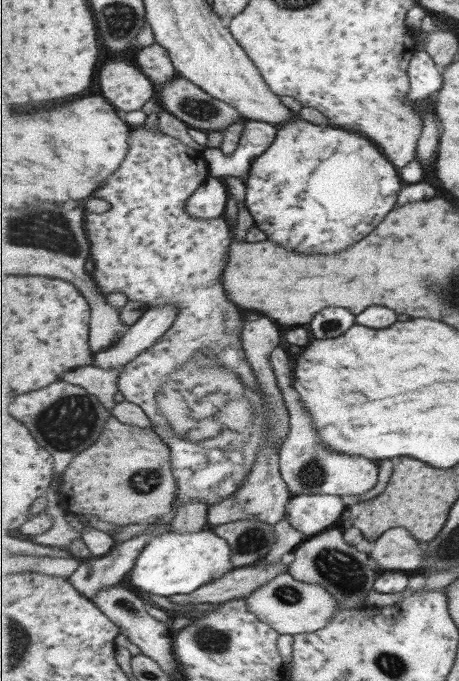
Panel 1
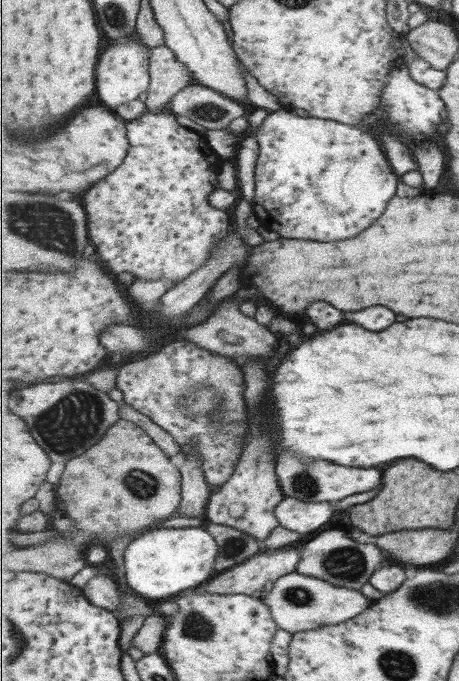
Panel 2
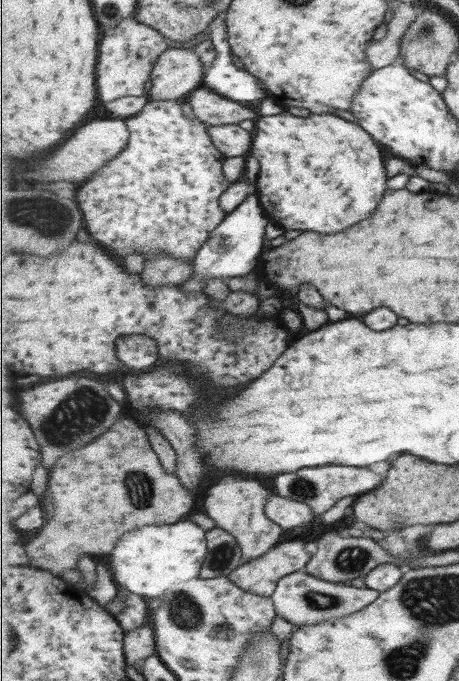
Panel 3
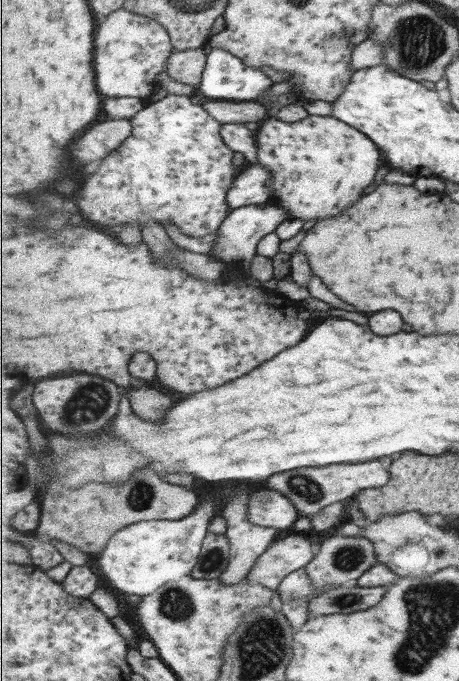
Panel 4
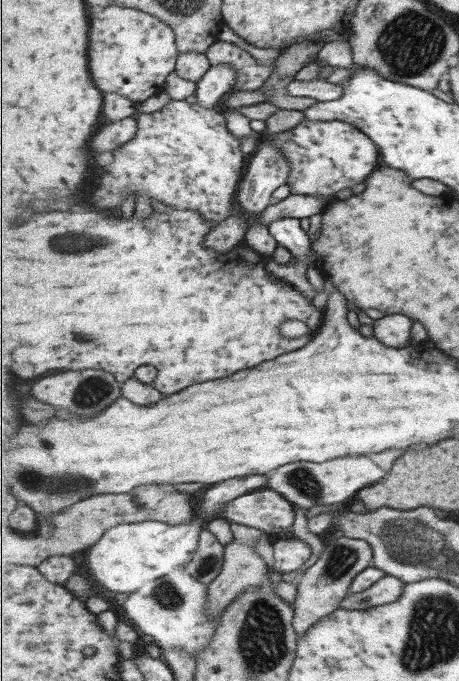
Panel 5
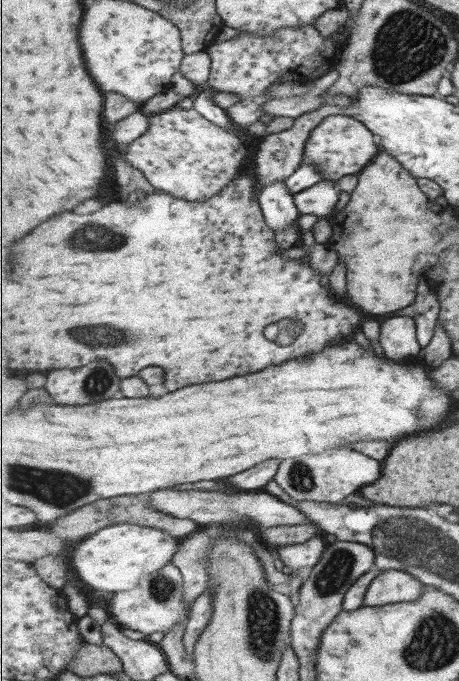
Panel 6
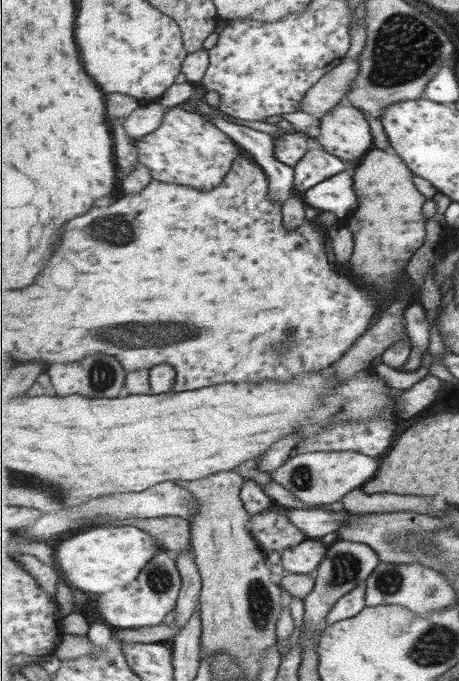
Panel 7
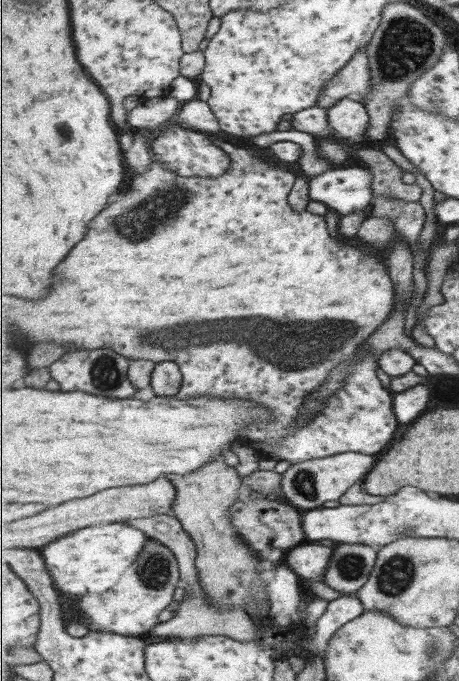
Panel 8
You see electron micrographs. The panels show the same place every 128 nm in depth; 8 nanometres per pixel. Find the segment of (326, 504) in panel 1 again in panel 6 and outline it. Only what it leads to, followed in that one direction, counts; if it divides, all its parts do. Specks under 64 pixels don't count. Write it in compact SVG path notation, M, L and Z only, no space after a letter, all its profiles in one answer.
M166 488L166 490L157 490L155 493L149 494L149 496L151 498L151 506L155 506L155 510L163 510L165 514L173 514L175 518L191 519L197 522L199 526L205 527L213 523L230 521L231 519L246 520L249 518L260 527L295 526L307 524L310 520L301 509L297 509L291 504L286 504L263 490L240 492L231 496L231 494L219 492L201 492L201 490L181 492L181 490Z

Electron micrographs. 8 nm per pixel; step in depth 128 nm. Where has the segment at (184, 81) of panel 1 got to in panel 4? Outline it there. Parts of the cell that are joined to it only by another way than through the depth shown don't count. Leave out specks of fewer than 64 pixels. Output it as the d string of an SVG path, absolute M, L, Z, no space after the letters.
M203 97L202 104L222 124L264 121L272 114L268 106L259 101L225 101Z

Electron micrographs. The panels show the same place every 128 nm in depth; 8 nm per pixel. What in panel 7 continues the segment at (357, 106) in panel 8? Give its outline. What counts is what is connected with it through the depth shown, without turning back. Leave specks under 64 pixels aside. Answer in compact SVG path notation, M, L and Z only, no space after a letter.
M354 104L329 111L320 117L319 126L314 144L343 159L349 167L355 168L355 162L375 148L369 120Z

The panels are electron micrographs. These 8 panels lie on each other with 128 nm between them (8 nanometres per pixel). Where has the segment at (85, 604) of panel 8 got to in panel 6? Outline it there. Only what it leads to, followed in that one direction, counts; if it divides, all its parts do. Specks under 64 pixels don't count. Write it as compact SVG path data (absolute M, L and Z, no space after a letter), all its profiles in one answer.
M173 562L167 563L157 573L149 573L134 588L114 593L109 601L109 612L114 624L129 627L148 634L163 632L167 634L181 621L188 622L191 609L185 603L185 580L182 570Z

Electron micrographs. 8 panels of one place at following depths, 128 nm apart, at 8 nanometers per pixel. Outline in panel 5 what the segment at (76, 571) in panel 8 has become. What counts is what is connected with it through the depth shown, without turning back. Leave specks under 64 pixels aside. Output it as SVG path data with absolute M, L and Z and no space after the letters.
M255 474L227 480L222 484L216 483L205 492L205 504L201 504L193 520L187 524L171 526L166 522L147 521L123 523L107 530L103 538L85 552L85 568L89 570L89 576L111 592L134 593L149 581L186 568L199 547L201 531L207 528L208 523L219 512L219 507L240 496L267 488L269 476L270 474Z

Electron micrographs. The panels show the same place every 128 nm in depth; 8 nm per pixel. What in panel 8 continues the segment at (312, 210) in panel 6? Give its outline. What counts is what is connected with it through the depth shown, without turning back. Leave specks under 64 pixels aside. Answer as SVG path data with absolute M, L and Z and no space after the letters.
M342 167L327 170L314 175L310 180L310 196L312 200L322 202L329 209L335 210L340 217L367 210L367 205L373 200L373 173L367 167Z

